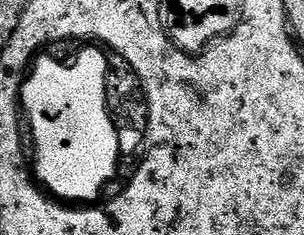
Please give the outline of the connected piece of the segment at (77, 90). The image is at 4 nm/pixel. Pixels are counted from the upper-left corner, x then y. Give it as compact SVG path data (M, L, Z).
M88 51L84 53L83 57L76 62L76 65L71 68L61 68L58 64L55 64L52 60L37 61L38 68L35 76L28 81L25 81L21 90L21 99L26 100L27 106L23 109L27 124L30 123L32 129L32 135L34 137L34 145L36 147L36 165L34 161L34 173L37 180L43 185L43 183L50 189L48 190L53 196L56 196L59 200L75 203L79 197L88 197L90 193L96 193L100 190L100 183L102 179L106 179L110 173L112 173L112 167L100 167L100 113L102 113L102 105L100 105L100 55L94 53L94 51Z

